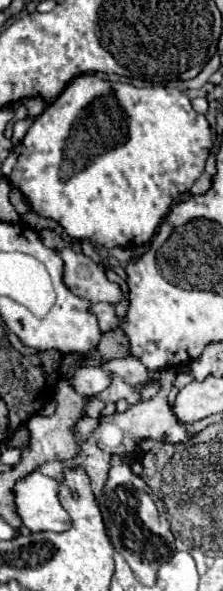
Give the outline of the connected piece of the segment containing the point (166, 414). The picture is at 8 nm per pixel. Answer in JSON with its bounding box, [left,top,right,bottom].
[93,368,187,464]

